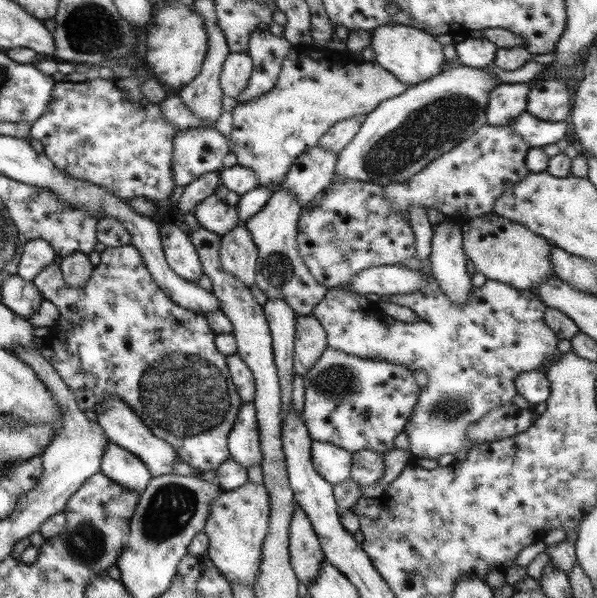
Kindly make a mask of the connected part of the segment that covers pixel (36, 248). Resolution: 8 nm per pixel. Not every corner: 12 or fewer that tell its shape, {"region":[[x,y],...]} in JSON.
{"region":[[30,240],[18,256],[16,273],[32,282],[54,262],[43,240]]}

